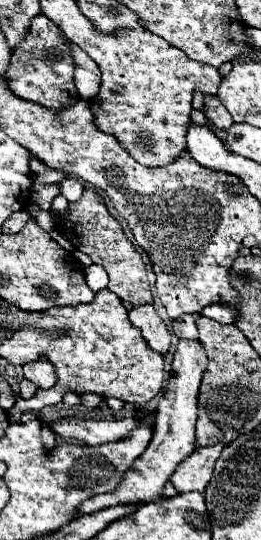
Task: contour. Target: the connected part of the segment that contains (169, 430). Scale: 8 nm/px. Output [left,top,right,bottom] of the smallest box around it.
[79,339,207,515]

